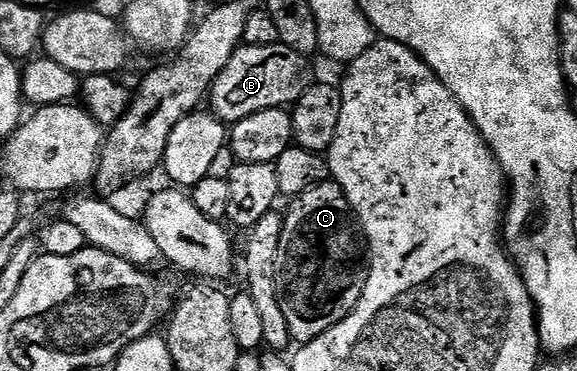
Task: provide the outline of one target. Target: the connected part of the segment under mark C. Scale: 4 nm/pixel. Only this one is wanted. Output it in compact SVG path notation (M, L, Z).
M328 179L320 185L314 185L288 205L291 206L285 209L281 247L277 247L275 282L285 323L289 323L292 342L306 343L344 321L357 307L365 291L369 272L369 246L343 188L336 185L334 180Z

